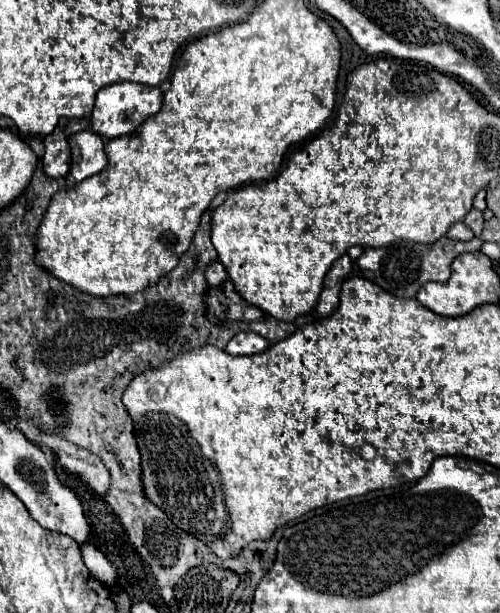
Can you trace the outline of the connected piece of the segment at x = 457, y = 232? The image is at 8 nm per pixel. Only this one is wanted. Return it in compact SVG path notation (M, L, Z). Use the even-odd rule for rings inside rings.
M458 222L458 224L454 224L450 230L448 230L448 238L452 238L452 240L462 240L462 242L466 242L466 240L470 240L470 238L474 238L474 232L470 230L470 228L466 228L464 226L464 222Z

